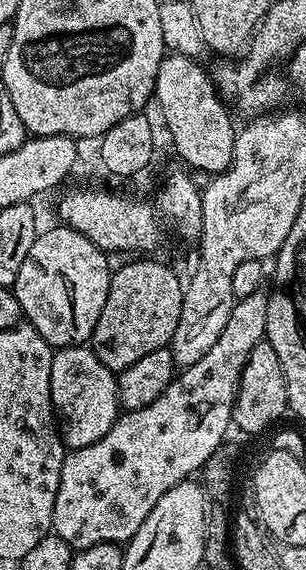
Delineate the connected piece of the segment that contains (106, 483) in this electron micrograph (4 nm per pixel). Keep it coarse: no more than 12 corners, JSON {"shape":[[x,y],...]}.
{"shape":[[269,296],[149,407],[64,456],[51,527],[130,541],[233,425]]}

